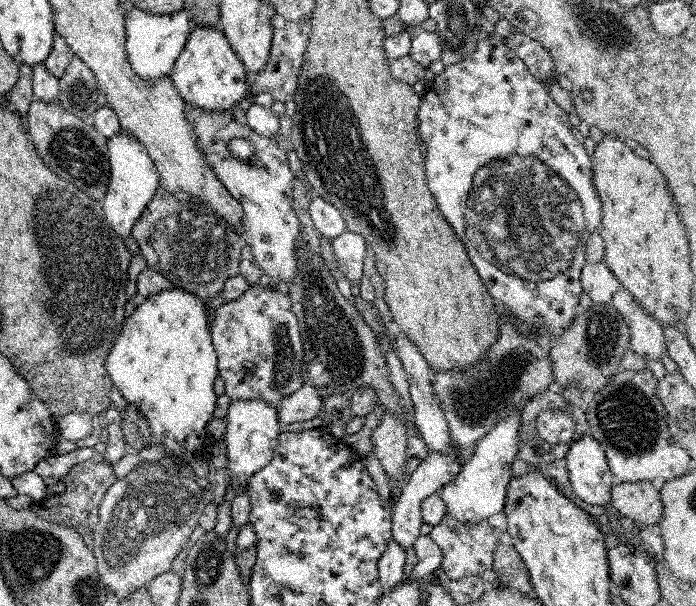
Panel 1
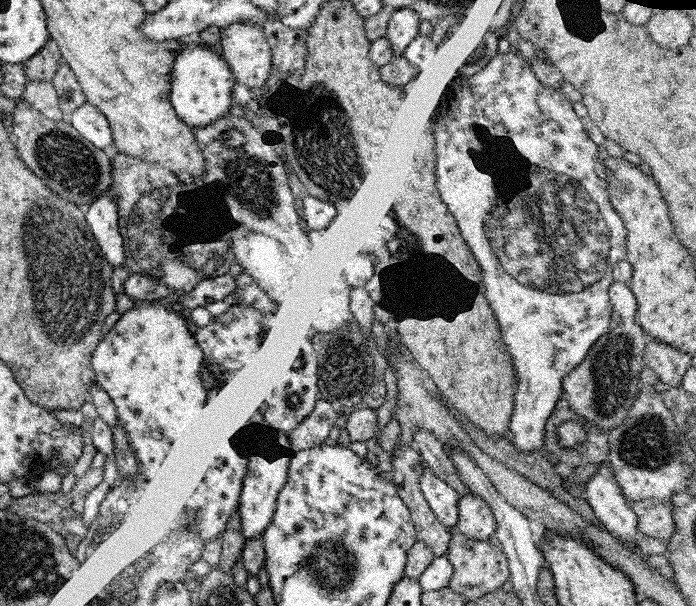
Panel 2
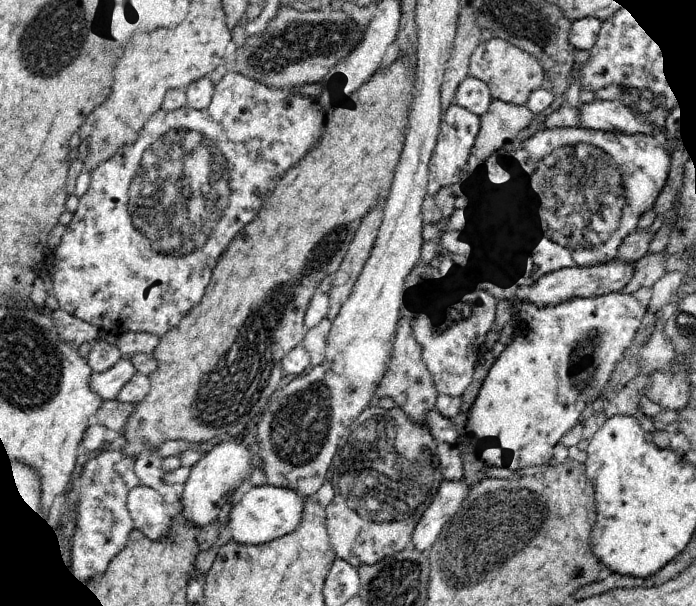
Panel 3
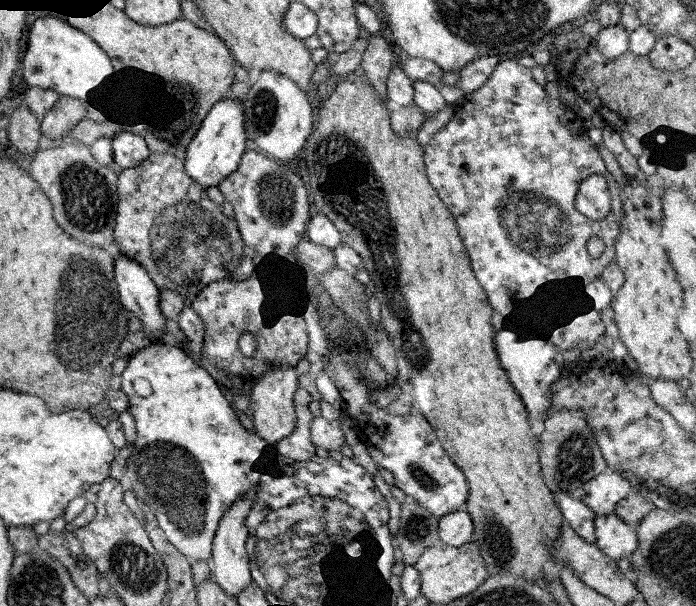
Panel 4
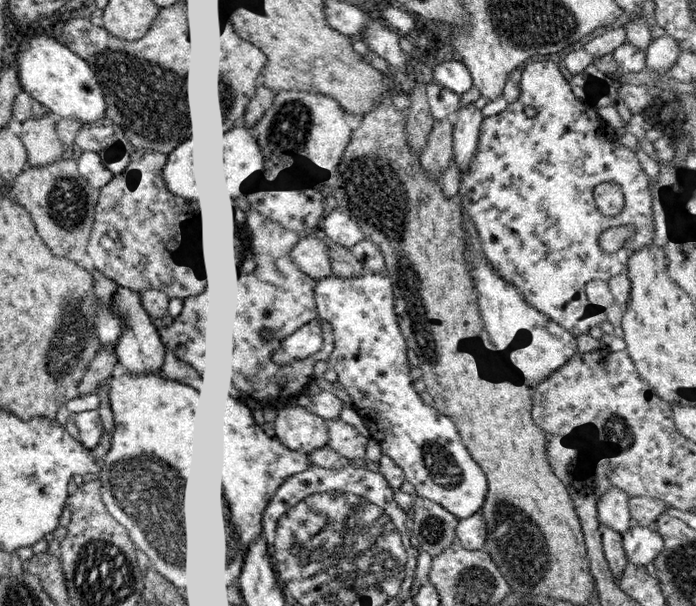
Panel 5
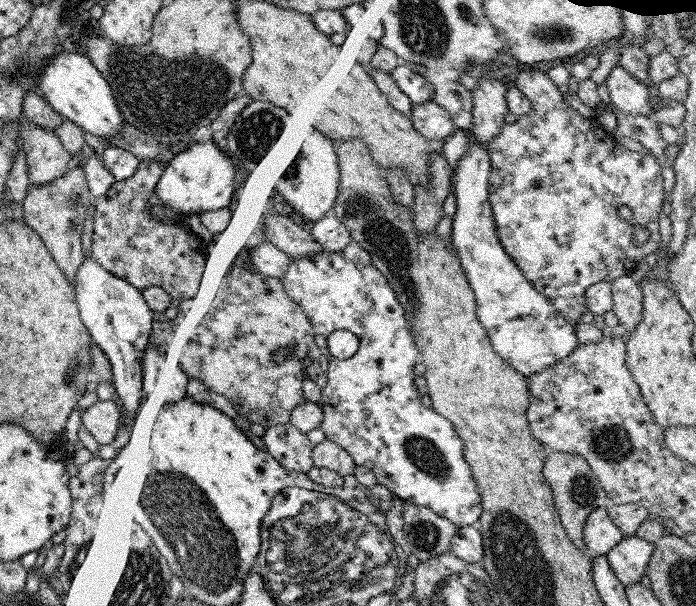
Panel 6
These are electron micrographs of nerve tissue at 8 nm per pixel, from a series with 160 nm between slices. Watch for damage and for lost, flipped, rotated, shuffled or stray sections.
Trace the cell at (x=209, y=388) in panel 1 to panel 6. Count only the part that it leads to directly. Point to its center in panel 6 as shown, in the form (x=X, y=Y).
(x=199, y=489)

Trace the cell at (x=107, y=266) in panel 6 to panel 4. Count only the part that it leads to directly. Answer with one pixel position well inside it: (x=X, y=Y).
(x=160, y=181)

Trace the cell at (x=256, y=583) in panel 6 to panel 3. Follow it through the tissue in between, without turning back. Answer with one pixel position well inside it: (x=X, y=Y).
(x=566, y=284)

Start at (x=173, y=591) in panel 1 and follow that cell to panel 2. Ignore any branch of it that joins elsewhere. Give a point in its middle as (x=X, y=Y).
(x=173, y=603)

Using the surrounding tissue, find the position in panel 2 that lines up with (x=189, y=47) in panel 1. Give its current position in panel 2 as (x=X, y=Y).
(x=175, y=37)

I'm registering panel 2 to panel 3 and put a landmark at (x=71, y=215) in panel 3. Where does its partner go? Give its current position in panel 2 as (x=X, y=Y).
(x=582, y=125)

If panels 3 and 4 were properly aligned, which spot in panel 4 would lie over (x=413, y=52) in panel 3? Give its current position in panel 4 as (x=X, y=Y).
(x=524, y=494)

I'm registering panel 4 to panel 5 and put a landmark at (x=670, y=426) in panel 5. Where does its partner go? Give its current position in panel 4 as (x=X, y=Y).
(x=655, y=426)

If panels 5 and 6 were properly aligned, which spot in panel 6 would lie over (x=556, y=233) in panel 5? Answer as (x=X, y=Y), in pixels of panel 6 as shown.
(x=558, y=240)

